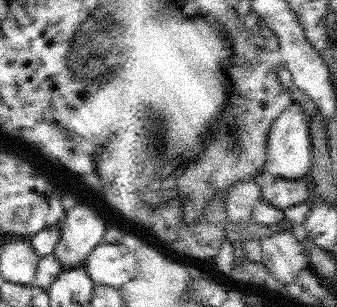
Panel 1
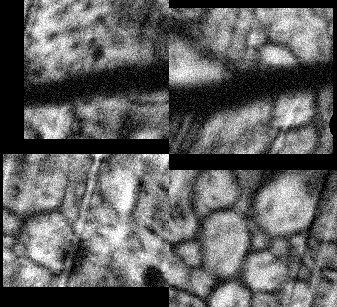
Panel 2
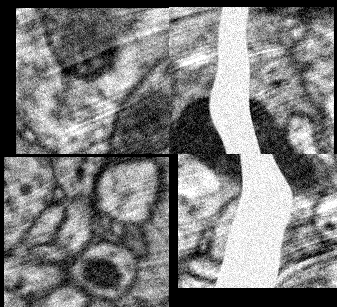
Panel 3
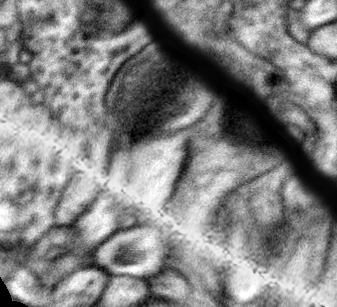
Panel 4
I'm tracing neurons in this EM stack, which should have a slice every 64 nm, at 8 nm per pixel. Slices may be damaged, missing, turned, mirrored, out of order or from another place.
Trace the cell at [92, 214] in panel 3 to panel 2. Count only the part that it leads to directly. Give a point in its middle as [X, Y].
[225, 241]

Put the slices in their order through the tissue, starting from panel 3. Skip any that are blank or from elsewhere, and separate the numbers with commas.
3, 4, 1, 2

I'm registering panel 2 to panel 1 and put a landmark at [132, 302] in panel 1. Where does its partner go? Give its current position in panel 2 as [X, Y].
[291, 304]

